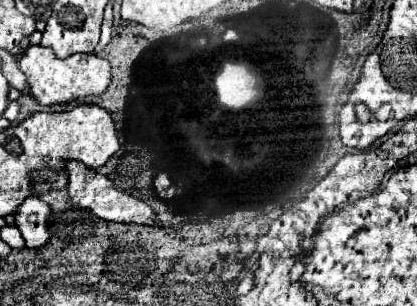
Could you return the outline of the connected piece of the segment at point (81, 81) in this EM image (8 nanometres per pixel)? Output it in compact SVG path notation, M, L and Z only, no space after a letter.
M29 44L21 56L17 56L19 70L27 76L29 94L43 106L61 104L91 94L101 94L109 84L109 62L97 58L95 54L71 54L69 58L57 58L53 50Z

